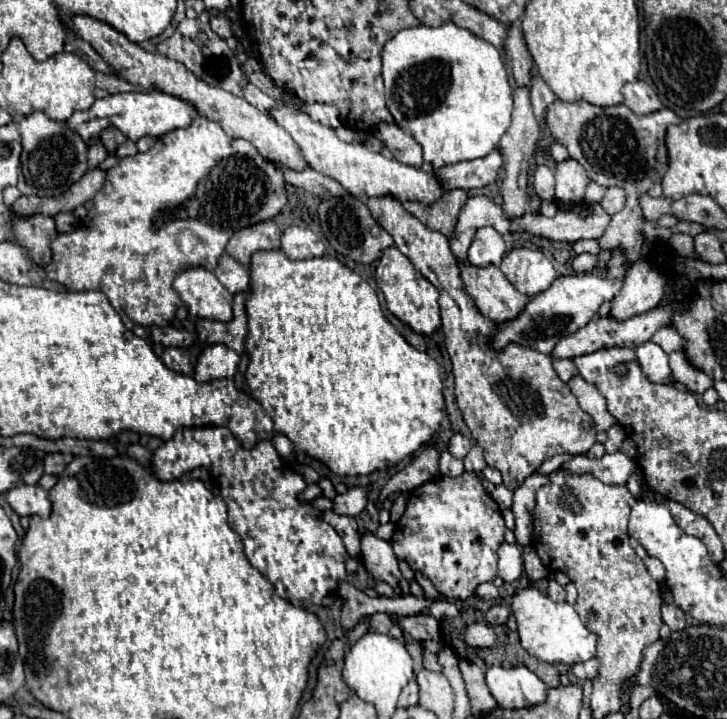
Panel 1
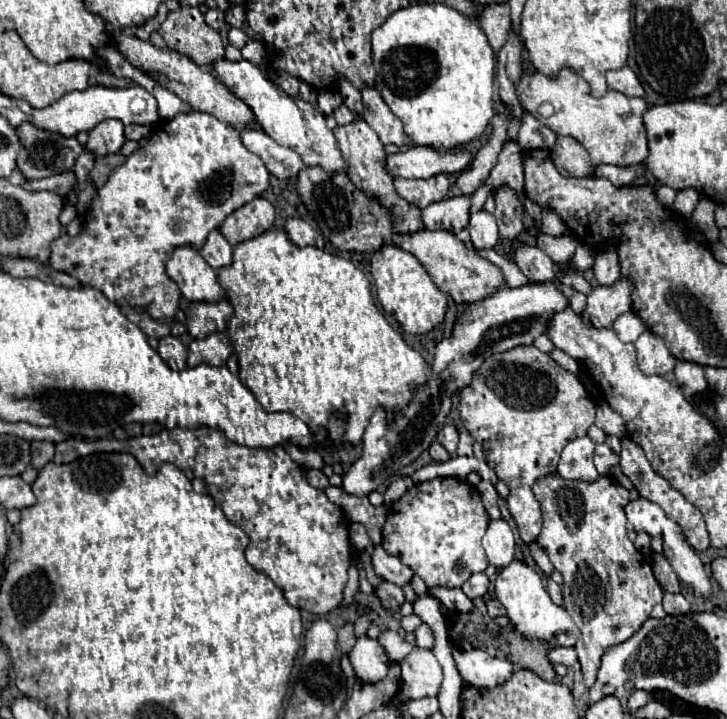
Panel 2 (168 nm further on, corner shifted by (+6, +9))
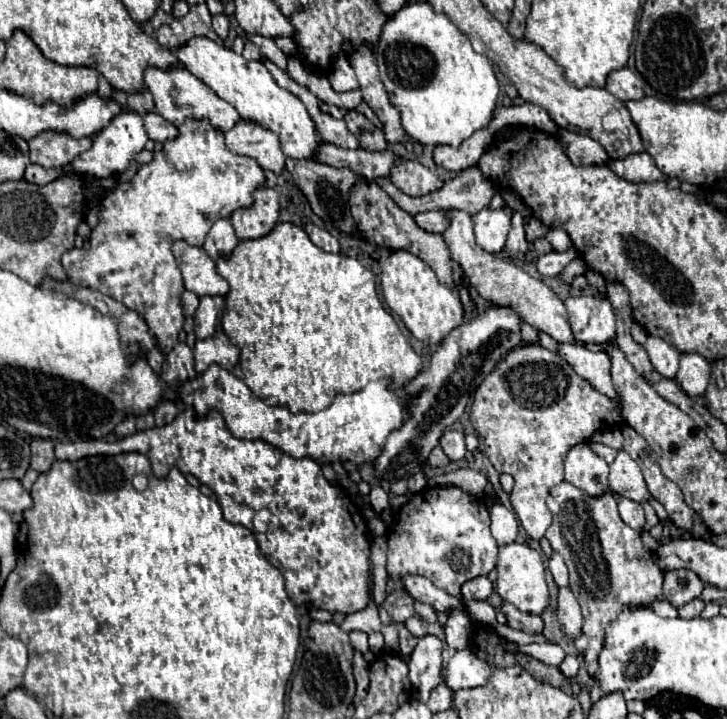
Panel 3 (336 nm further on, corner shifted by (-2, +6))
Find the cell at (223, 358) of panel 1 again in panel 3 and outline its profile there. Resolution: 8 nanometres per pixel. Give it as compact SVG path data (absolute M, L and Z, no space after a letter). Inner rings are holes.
M224 331L214 333L214 337L196 341L194 347L194 359L196 359L196 371L204 373L208 369L208 365L218 363L224 369L232 371L234 365L238 363L240 357L240 349L238 345L234 345Z

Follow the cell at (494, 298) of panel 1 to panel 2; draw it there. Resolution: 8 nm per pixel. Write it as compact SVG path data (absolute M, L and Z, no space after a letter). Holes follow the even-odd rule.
M422 228L414 234L392 234L392 242L402 250L414 254L422 262L422 266L426 266L426 272L430 274L434 286L448 294L454 302L472 304L494 294L498 288L504 286L502 270L498 266L480 258L474 250L468 250L454 234L446 230L430 232Z

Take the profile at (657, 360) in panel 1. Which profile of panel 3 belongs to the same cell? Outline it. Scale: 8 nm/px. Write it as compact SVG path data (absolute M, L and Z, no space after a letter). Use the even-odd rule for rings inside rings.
M648 335L646 343L644 343L644 349L646 349L646 353L650 357L650 363L652 363L652 367L658 375L662 375L664 379L674 379L676 377L680 353L672 345L662 341L660 337Z

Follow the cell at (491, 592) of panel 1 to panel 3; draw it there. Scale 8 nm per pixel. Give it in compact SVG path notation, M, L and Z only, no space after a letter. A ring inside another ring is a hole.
M476 577L474 581L466 581L466 585L462 585L464 599L488 599L492 591L494 585L488 577Z

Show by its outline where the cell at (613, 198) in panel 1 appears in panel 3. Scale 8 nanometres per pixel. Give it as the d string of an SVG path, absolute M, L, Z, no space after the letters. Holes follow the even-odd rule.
M634 153L622 161L610 161L608 167L622 179L626 181L658 181L658 179L668 179L654 163L654 159L648 153Z

